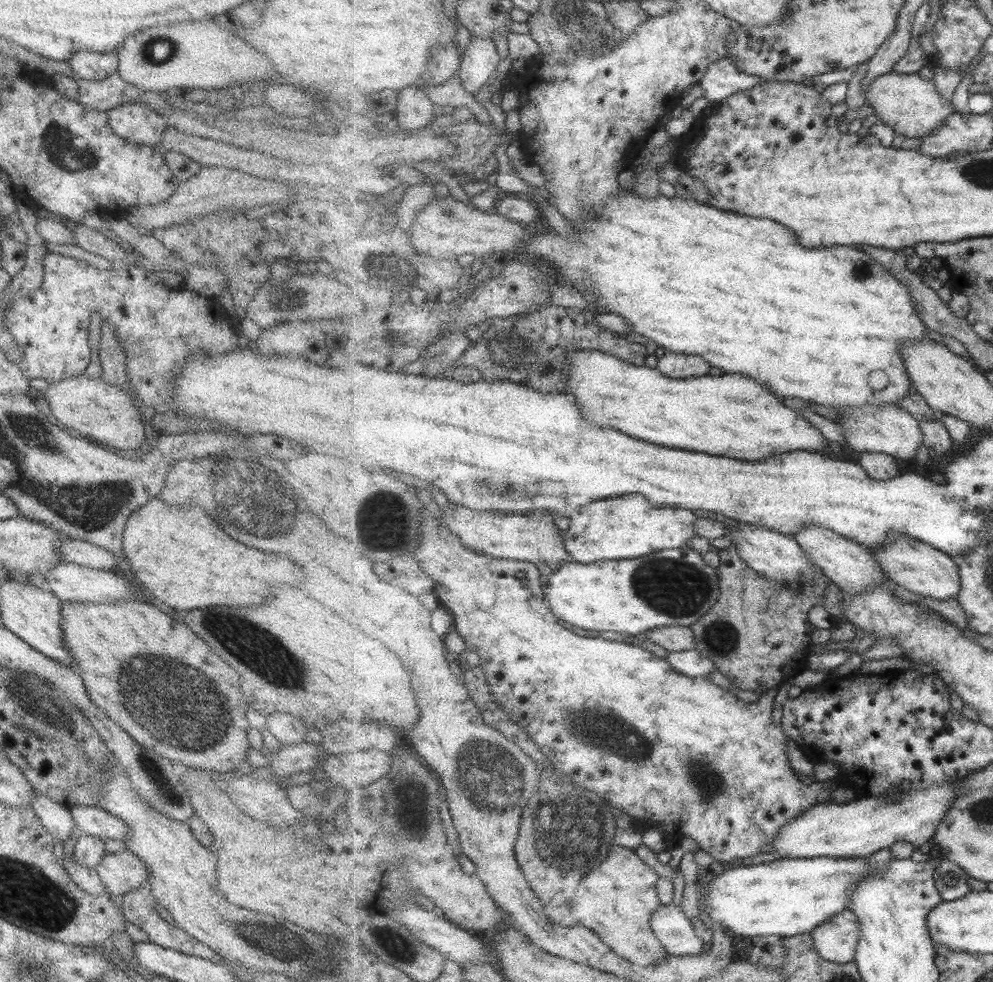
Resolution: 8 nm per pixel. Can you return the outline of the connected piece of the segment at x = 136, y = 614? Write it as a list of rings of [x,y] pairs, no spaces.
[[[129,600],[121,603],[98,604],[85,602],[62,602],[61,631],[63,631],[63,647],[67,649],[71,661],[77,664],[79,676],[82,678],[83,686],[88,694],[89,700],[101,709],[103,714],[127,731],[141,747],[146,750],[153,750],[161,757],[168,758],[169,761],[178,767],[203,768],[207,771],[226,774],[227,772],[240,772],[245,769],[246,754],[250,746],[245,731],[250,727],[245,718],[245,703],[241,689],[239,673],[219,656],[213,653],[213,649],[197,637],[189,627],[178,618],[160,612],[157,606],[145,600]]]

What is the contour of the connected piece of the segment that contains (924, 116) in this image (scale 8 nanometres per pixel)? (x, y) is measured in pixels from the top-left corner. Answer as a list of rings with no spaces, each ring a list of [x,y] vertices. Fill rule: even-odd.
[[[891,72],[885,76],[879,76],[877,80],[871,82],[867,88],[867,102],[875,110],[877,115],[891,127],[894,133],[902,134],[909,138],[923,138],[923,136],[933,136],[941,126],[954,114],[950,101],[941,98],[937,92],[937,86],[933,79],[923,78],[919,74],[899,74]]]

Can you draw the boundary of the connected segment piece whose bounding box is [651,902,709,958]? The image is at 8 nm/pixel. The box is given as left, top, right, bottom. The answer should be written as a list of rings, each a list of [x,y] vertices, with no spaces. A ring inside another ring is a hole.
[[[673,902],[661,904],[651,918],[651,926],[670,956],[692,958],[709,950],[709,946],[697,936],[687,914]]]

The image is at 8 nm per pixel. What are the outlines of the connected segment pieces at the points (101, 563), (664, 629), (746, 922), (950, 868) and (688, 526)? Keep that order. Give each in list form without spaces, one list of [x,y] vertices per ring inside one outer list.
[[[66,538],[57,549],[61,553],[62,561],[104,571],[113,571],[117,567],[117,559],[111,551],[80,539]]]
[[[661,626],[649,630],[645,636],[669,652],[685,652],[697,648],[695,633],[689,626]]]
[[[881,849],[877,854],[868,857],[835,858],[780,858],[757,865],[744,865],[724,871],[715,878],[705,882],[703,899],[709,905],[709,916],[714,923],[721,923],[736,939],[757,940],[757,938],[777,935],[787,938],[799,934],[811,933],[825,920],[837,916],[839,912],[849,909],[851,904],[851,888],[859,882],[867,872],[887,870],[887,864],[894,862],[891,849]]]
[[[942,859],[941,864],[935,870],[935,878],[937,889],[943,895],[943,900],[949,902],[954,901],[969,894],[969,877],[971,877],[966,870],[963,870],[959,864],[955,862]]]
[[[643,494],[593,502],[577,510],[570,520],[570,527],[564,532],[565,549],[573,555],[573,561],[581,564],[631,560],[660,550],[683,548],[697,536],[697,514],[686,509],[655,507]]]

